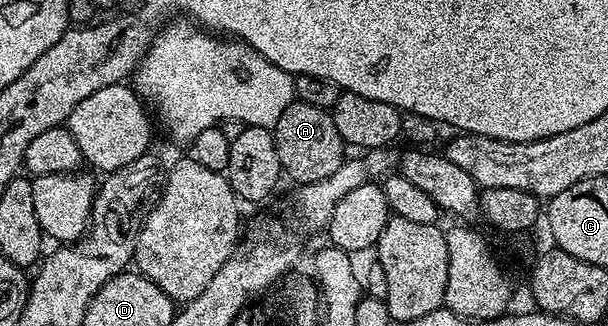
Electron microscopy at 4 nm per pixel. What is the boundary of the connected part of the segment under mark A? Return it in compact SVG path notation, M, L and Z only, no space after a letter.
M298 99L291 101L281 119L277 119L274 130L277 143L277 159L281 163L283 173L295 180L296 186L312 185L321 179L329 179L337 167L345 160L345 142L341 139L341 131L337 131L337 123L333 123L330 112L321 107L313 107L313 103L305 103Z

